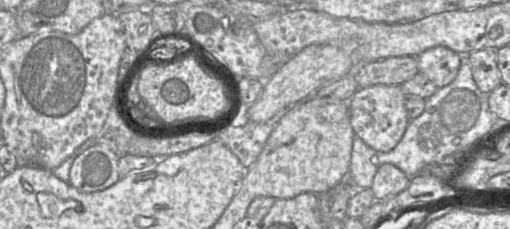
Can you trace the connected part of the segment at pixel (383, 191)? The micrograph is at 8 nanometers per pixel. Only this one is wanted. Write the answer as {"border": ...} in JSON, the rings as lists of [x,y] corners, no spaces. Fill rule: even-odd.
{"border":[[[385,163],[377,170],[370,189],[375,200],[386,200],[405,190],[410,179],[395,165]]]}

